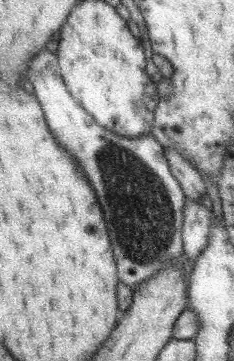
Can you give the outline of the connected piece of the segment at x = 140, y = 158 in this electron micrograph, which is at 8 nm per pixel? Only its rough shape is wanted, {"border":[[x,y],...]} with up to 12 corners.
{"border":[[39,51],[26,78],[95,193],[118,281],[170,263],[184,196],[164,147],[95,125]]}

